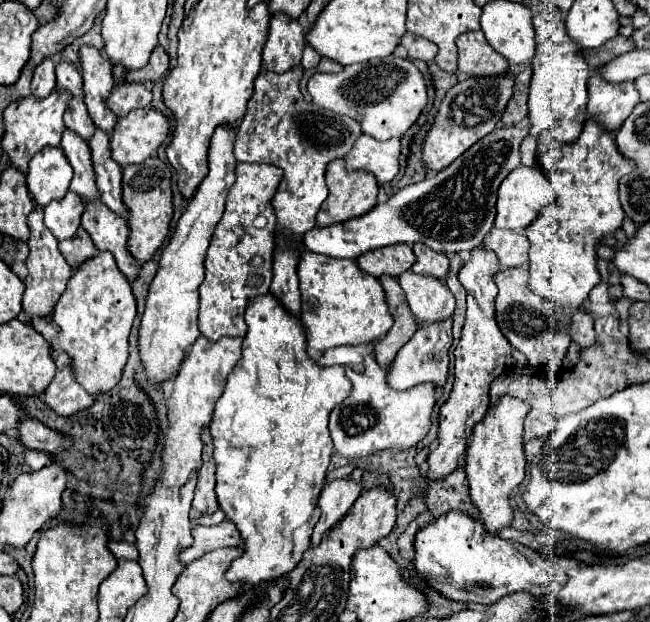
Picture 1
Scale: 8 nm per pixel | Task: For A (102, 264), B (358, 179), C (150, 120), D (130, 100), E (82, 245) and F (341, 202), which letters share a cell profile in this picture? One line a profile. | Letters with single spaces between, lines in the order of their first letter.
A
B F
C
D
E

